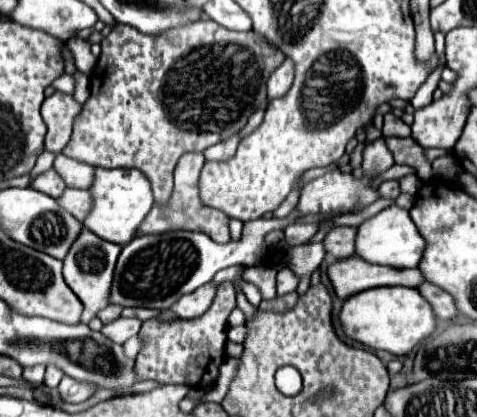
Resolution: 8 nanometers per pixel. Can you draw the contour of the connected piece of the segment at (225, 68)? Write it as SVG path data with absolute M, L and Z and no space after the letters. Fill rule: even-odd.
M195 21L191 25L179 27L179 29L171 29L159 37L149 37L149 35L141 35L137 29L129 27L129 25L121 25L117 23L111 33L101 41L101 55L97 59L97 67L93 69L91 77L89 77L89 89L91 89L91 97L87 99L87 103L83 105L81 113L77 115L77 121L73 123L73 131L71 131L71 139L63 149L63 155L89 163L93 167L105 167L105 169L113 169L113 167L125 167L125 169L139 169L151 183L151 191L155 195L155 203L157 205L165 205L171 199L171 191L173 191L173 169L179 161L179 157L183 153L189 151L205 151L207 147L225 141L227 137L235 135L237 131L241 131L249 119L249 115L253 111L257 111L265 101L267 101L267 87L265 81L269 79L269 75L273 73L273 67L279 67L285 61L285 55L281 55L277 51L277 47L273 47L273 43L269 43L267 39L261 39L261 35L257 35L255 31L247 31L247 33L239 33L239 31L229 31L213 21Z

